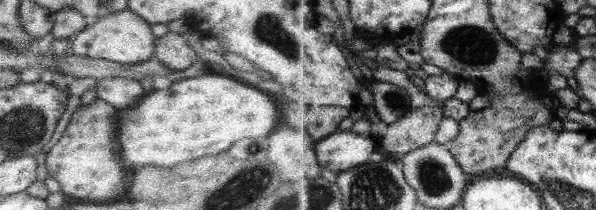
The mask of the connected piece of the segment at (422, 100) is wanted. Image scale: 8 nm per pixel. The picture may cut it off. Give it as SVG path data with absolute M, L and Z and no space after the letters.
M379 66L374 71L373 80L399 84L399 87L405 87L414 98L411 111L407 112L395 123L388 125L386 132L378 139L379 147L377 149L389 154L403 155L411 153L414 149L419 149L428 143L435 142L437 130L440 128L441 120L444 118L443 107L427 96L427 93L424 93L420 83L411 75L411 71L395 71L395 69L389 69L389 67Z

